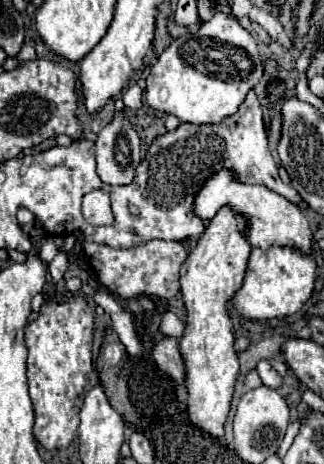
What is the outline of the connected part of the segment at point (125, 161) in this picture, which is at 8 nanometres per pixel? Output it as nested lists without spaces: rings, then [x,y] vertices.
[[[116,98],[116,114],[110,124],[102,128],[102,132],[96,138],[96,162],[98,162],[98,176],[102,182],[118,186],[118,184],[130,184],[134,180],[134,170],[140,162],[140,136],[134,130],[126,106],[120,98]]]

